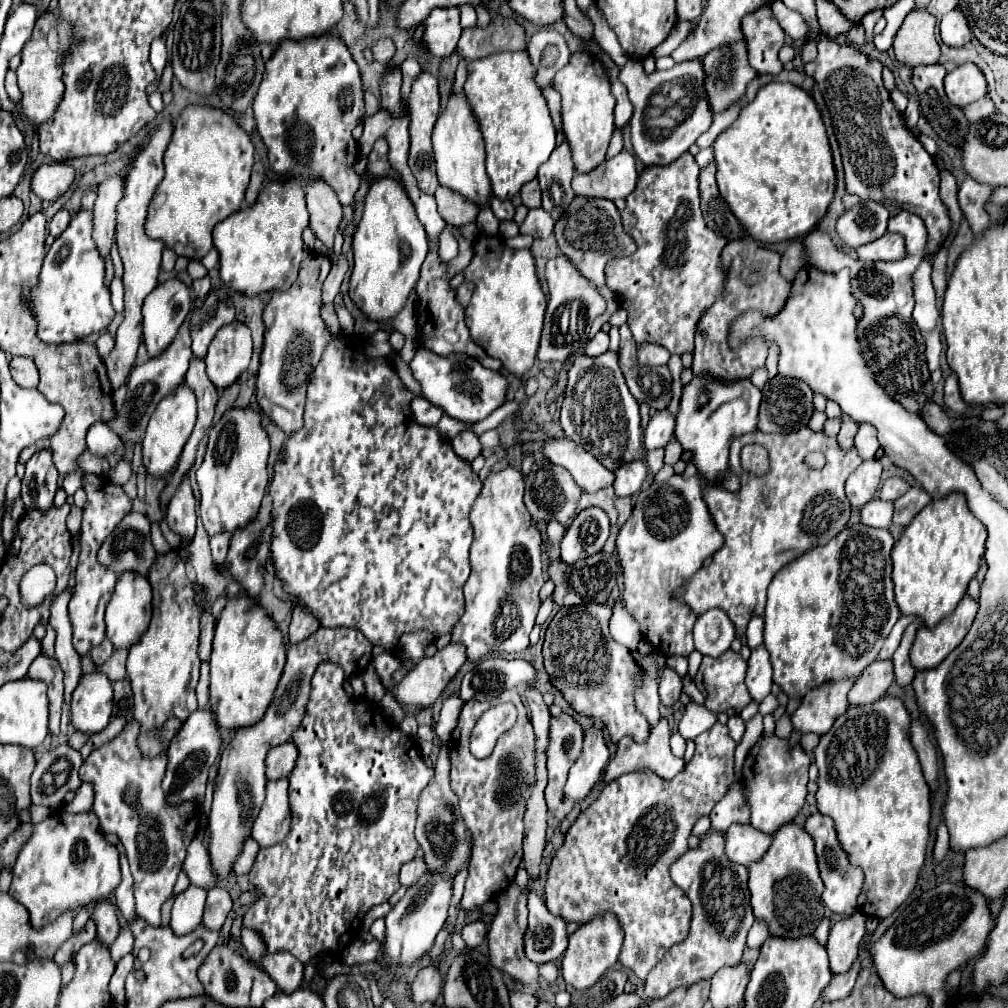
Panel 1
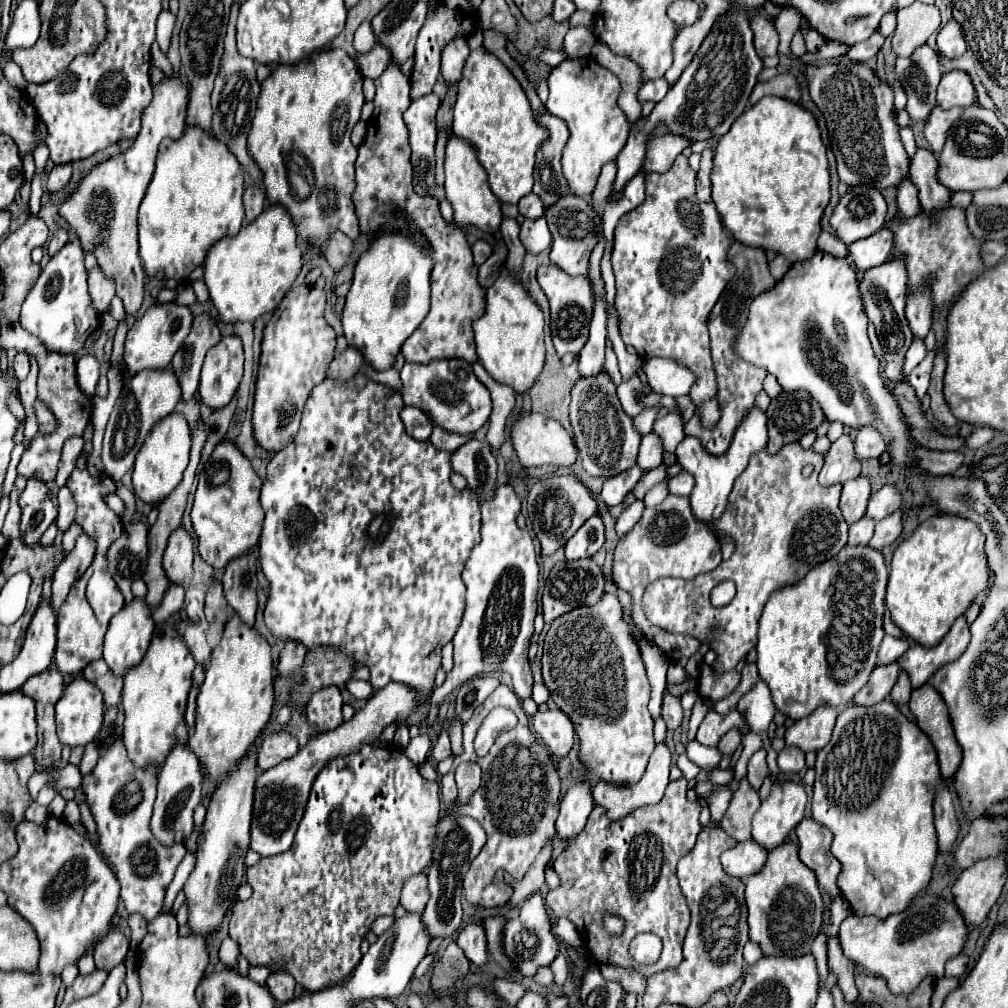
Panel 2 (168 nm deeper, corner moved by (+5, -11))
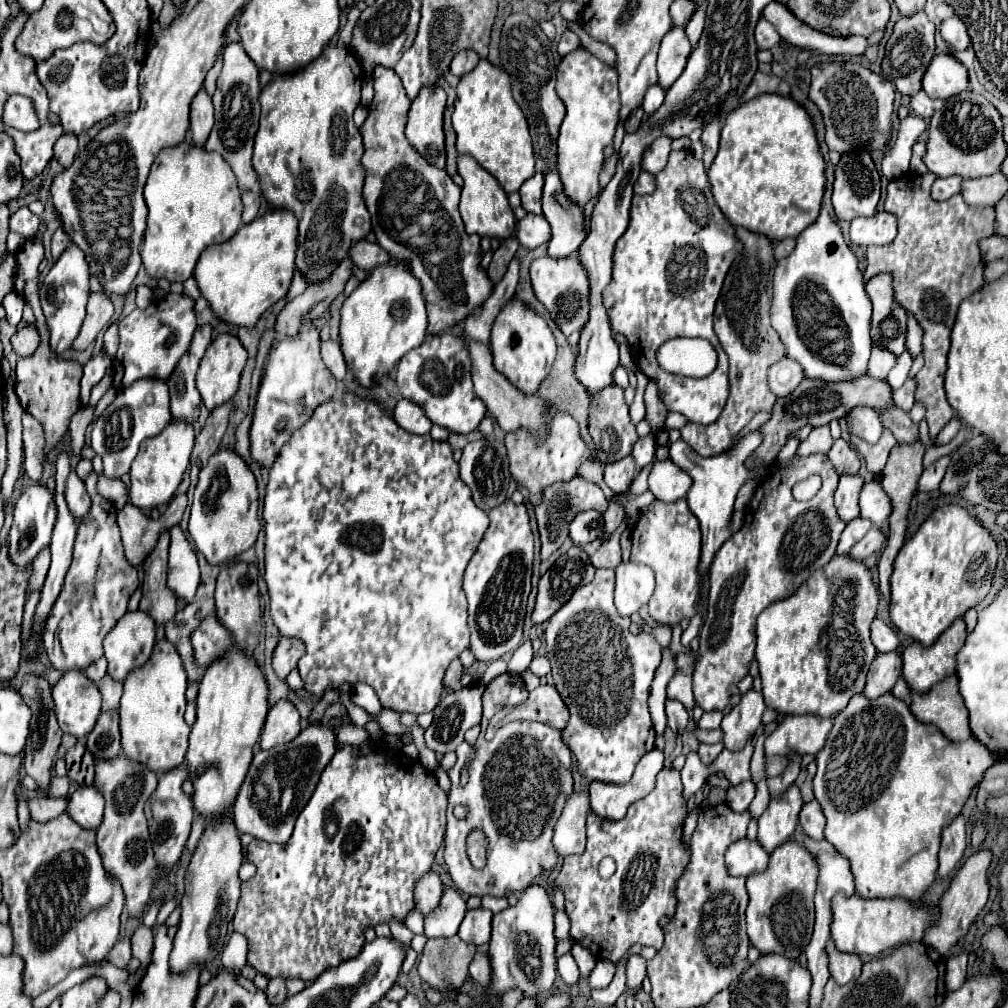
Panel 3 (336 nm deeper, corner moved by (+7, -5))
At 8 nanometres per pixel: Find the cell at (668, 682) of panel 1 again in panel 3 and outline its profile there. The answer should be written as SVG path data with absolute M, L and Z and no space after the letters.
M668 699L666 701L666 715L668 715L668 727L676 733L682 733L686 727L688 727L688 711L686 707L680 703L680 701L674 701L674 699Z

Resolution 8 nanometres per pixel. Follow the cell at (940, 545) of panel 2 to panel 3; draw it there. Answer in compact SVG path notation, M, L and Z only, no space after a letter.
M944 505L944 507L936 509L936 511L922 523L922 527L916 531L916 535L902 545L902 549L900 549L896 561L894 561L894 573L892 573L892 577L890 577L890 595L892 595L892 599L890 599L890 609L888 609L888 613L890 613L892 625L894 625L898 631L902 631L904 635L910 635L914 641L918 641L918 643L922 643L922 645L932 645L958 617L962 617L968 609L976 607L976 605L984 599L984 527L980 525L980 521L974 519L974 517L972 517L966 509L962 509L960 505Z

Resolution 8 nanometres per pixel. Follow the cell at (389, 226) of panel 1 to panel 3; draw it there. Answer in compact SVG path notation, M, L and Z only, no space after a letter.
M392 261L372 269L368 279L364 279L342 305L340 345L354 379L362 387L372 387L384 379L408 351L422 345L426 327L428 317L420 281L416 281L408 267Z

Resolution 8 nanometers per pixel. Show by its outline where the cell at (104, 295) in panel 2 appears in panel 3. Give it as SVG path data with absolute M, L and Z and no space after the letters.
M92 293L90 295L90 303L88 303L88 313L86 319L82 323L80 335L76 337L76 341L72 343L72 349L76 351L84 351L90 343L94 343L96 335L106 327L106 323L112 319L114 313L114 305L110 301L110 297L100 295L100 293Z

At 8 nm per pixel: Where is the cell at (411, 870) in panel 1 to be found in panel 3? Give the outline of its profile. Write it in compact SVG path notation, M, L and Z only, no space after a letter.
M428 873L424 875L418 883L416 883L416 909L422 915L432 913L432 909L436 909L436 905L440 905L440 893L444 893L444 883L440 881L440 877L436 873Z

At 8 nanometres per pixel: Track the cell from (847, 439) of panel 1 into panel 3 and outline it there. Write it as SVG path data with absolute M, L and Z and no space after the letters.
M844 439L834 441L834 445L828 453L828 459L832 461L838 475L856 475L860 469L860 459L858 459L856 449L850 443L846 443Z

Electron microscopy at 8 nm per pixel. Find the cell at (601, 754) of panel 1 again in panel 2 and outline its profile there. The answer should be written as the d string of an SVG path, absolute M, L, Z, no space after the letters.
M584 779L572 783L560 801L560 815L556 819L558 835L564 841L576 837L584 829L592 807L594 807L594 799L592 799L590 783Z

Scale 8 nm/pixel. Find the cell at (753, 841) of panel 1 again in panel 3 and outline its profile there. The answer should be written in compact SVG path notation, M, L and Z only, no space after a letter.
M740 839L734 841L726 851L726 867L730 875L748 877L750 873L762 873L768 867L770 855L758 841Z

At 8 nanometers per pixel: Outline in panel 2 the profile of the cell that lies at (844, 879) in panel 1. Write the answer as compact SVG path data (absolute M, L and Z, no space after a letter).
M804 819L796 827L798 843L800 843L800 861L808 865L818 879L820 889L828 895L828 899L834 899L838 895L838 875L840 875L840 863L830 853L832 833L818 825L814 819Z

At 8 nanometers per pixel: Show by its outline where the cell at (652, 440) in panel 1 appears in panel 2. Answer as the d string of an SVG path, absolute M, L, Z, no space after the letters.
M648 433L642 437L640 453L638 453L638 467L644 471L650 471L662 463L662 439L656 433Z

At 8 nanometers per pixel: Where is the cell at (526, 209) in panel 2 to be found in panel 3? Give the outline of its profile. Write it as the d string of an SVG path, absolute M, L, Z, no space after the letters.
M536 173L520 187L522 207L528 213L542 213L542 185L544 185L544 175Z

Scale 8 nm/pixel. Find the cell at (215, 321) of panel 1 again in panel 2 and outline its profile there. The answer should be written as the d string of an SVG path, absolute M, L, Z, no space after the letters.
M202 313L194 317L190 335L184 341L184 347L178 349L178 355L174 355L174 373L182 387L182 399L188 401L198 391L198 377L202 369L204 355L210 347L214 347L220 341L220 329L214 317L208 313Z

